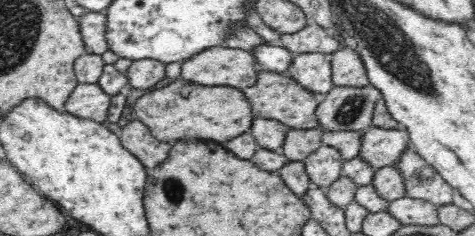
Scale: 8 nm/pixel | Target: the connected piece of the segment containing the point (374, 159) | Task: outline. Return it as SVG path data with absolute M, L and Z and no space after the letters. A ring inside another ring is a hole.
M371 125L359 134L357 156L374 169L391 166L410 144L408 132Z

